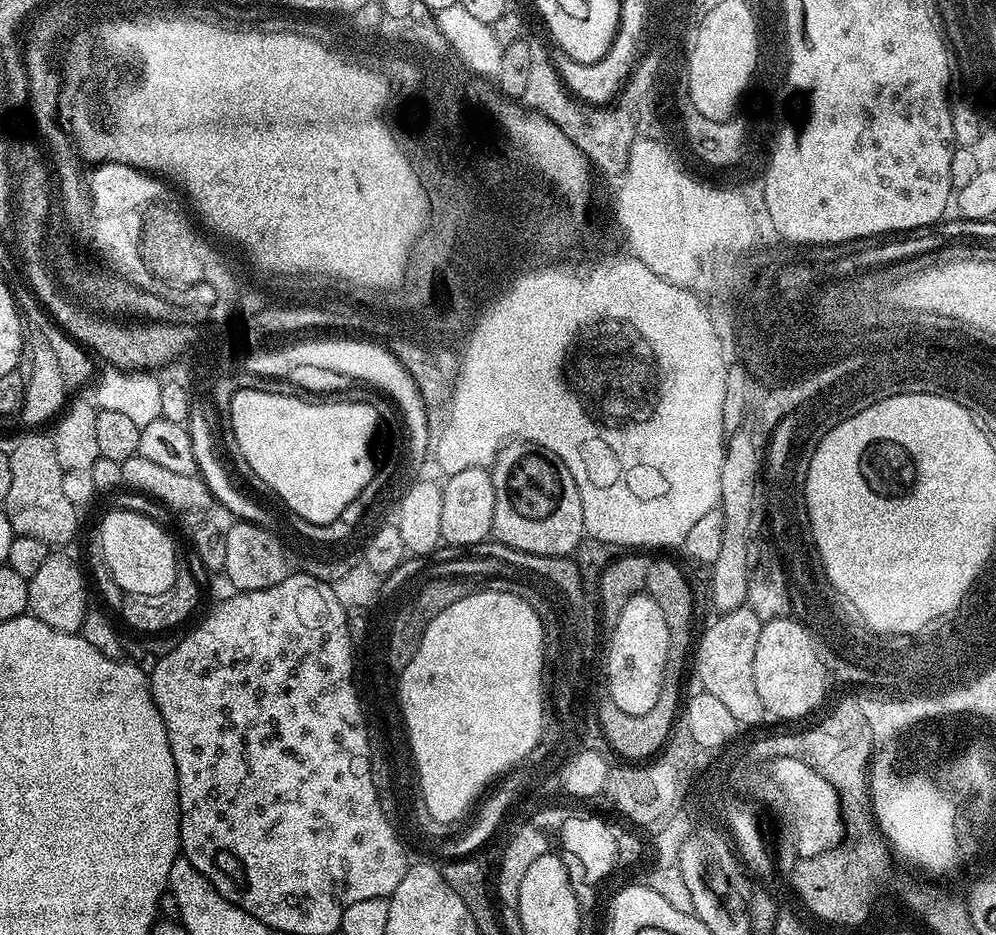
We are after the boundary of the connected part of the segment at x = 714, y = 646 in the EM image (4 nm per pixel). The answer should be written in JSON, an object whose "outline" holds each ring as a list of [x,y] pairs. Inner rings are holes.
{"outline":[[[747,606],[721,612],[716,618],[701,636],[699,633],[698,643],[694,648],[699,687],[714,694],[714,698],[719,698],[726,710],[734,714],[737,725],[760,724],[766,720],[766,713],[762,698],[758,698],[758,686],[754,686],[754,650],[762,622],[758,614],[754,614],[754,610]]]}

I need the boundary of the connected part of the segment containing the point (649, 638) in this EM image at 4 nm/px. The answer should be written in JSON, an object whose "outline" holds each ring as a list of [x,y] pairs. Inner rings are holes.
{"outline":[[[641,594],[622,606],[622,614],[608,640],[606,677],[618,710],[626,714],[647,714],[662,694],[667,652],[670,650],[670,630],[658,602]]]}

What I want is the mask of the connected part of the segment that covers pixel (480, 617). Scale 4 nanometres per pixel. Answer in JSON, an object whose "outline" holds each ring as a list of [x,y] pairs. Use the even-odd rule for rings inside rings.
{"outline":[[[477,590],[470,594],[469,597],[462,598],[454,602],[453,605],[446,606],[442,610],[440,620],[435,620],[432,628],[426,629],[424,636],[424,645],[418,646],[418,655],[416,660],[411,658],[409,665],[401,672],[399,684],[399,709],[404,719],[404,726],[407,729],[407,743],[410,745],[411,759],[414,761],[414,772],[418,777],[418,786],[420,782],[420,792],[424,795],[422,808],[428,812],[432,818],[437,819],[440,823],[455,825],[459,816],[464,811],[471,809],[478,801],[476,788],[480,788],[480,784],[484,784],[484,780],[488,780],[488,776],[492,776],[492,772],[500,772],[500,768],[508,768],[508,764],[512,764],[512,760],[516,760],[516,756],[524,756],[524,752],[528,752],[528,748],[532,748],[532,740],[536,740],[536,732],[540,732],[540,688],[536,688],[536,684],[540,684],[540,624],[536,624],[536,616],[532,616],[532,612],[528,612],[526,604],[520,604],[522,598],[516,597],[510,593],[496,593],[494,591]]]}

